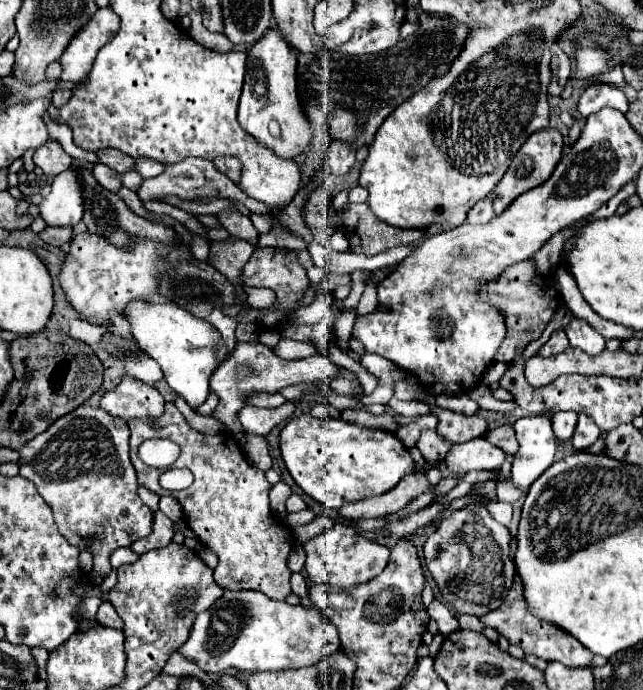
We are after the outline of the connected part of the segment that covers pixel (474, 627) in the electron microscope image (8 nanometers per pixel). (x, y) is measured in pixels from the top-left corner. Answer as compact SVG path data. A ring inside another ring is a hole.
M455 613L455 619L459 621L459 627L461 629L471 629L471 631L483 631L483 623L475 617L475 615L459 615Z

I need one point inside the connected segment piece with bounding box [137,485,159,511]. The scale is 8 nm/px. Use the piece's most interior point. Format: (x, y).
(148, 497)

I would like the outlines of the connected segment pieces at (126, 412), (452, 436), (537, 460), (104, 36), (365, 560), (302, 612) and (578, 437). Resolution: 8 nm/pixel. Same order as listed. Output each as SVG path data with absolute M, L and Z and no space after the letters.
M123 379L115 389L103 395L99 407L115 417L121 417L125 421L133 417L161 417L165 409L163 395L137 379Z
M431 397L427 401L433 407L433 415L439 417L437 433L443 439L447 439L451 443L465 443L465 441L471 441L471 439L487 433L487 421L483 417L479 417L479 415L467 417L467 415L461 415L461 413L439 409Z
M529 415L515 421L515 433L519 451L511 465L511 483L523 495L529 491L533 481L553 465L557 453L557 439L551 429L547 415Z
M109 7L97 9L91 15L89 23L75 33L75 37L69 41L63 55L59 57L59 63L63 67L61 81L79 83L83 77L87 77L97 51L105 43L109 43L115 31L119 31L119 17L115 15L115 11L111 11Z
M337 519L333 525L325 531L321 531L317 537L307 541L305 545L307 561L305 561L305 571L313 583L327 583L335 587L353 587L359 583L371 581L383 567L387 565L389 559L389 549L365 539L353 525L349 525L347 519Z
M227 591L223 597L211 605L209 611L199 613L187 643L179 649L179 653L197 663L205 673L223 673L229 667L237 667L243 673L257 671L283 671L295 667L307 667L311 663L319 663L319 659L335 653L339 649L337 627L319 627L321 615L315 607L307 609L303 605L289 605L287 601L273 601L259 591Z
M579 415L579 423L577 423L577 431L573 433L571 445L575 451L583 451L589 449L597 439L601 437L599 427L595 427L595 423L591 423L591 419L587 419L585 415Z

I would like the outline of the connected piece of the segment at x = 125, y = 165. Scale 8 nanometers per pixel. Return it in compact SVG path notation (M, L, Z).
M117 149L99 151L97 155L101 157L101 161L103 161L107 167L111 167L111 169L115 169L115 171L119 171L119 173L127 173L127 171L133 171L133 169L135 169L135 159L131 159L129 155L121 153L121 151L117 151Z

